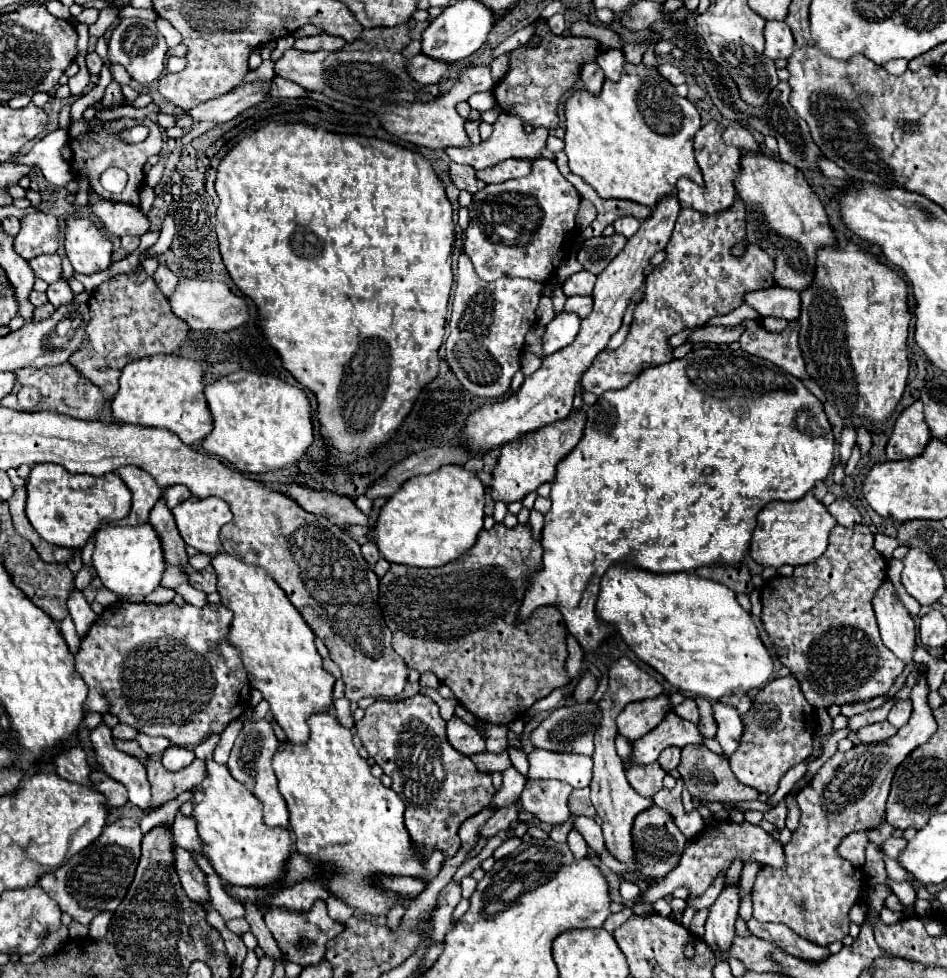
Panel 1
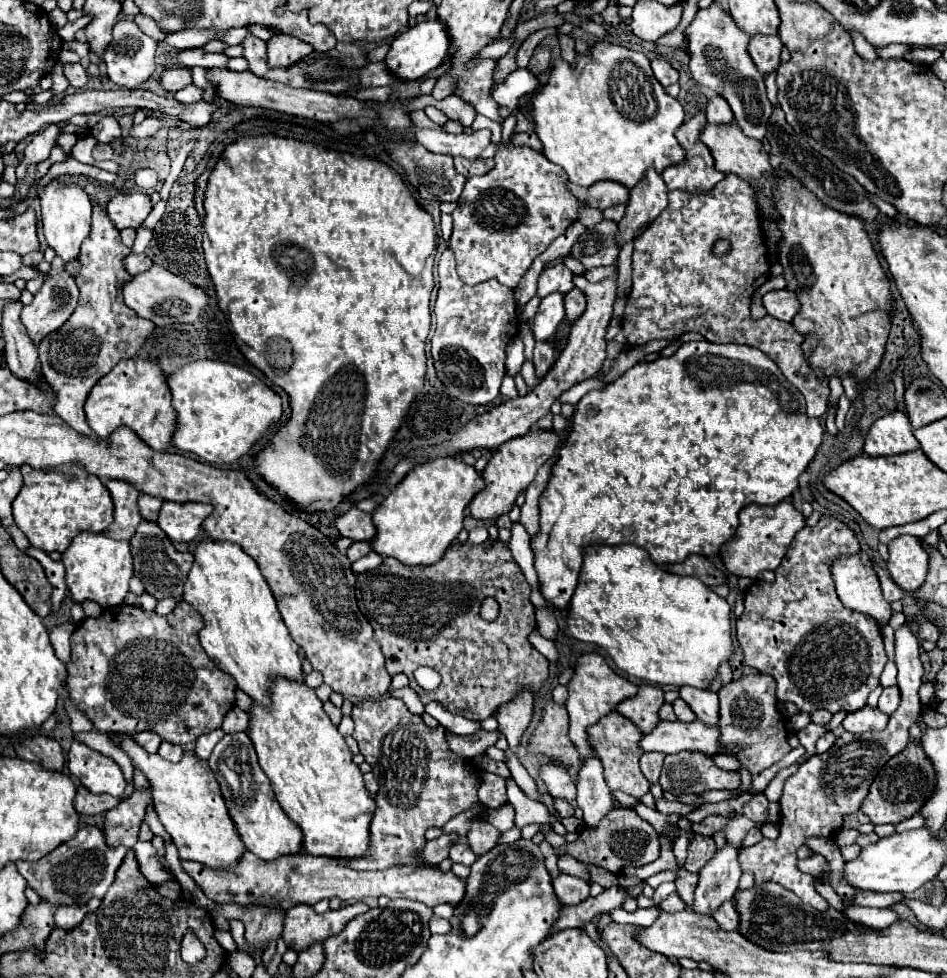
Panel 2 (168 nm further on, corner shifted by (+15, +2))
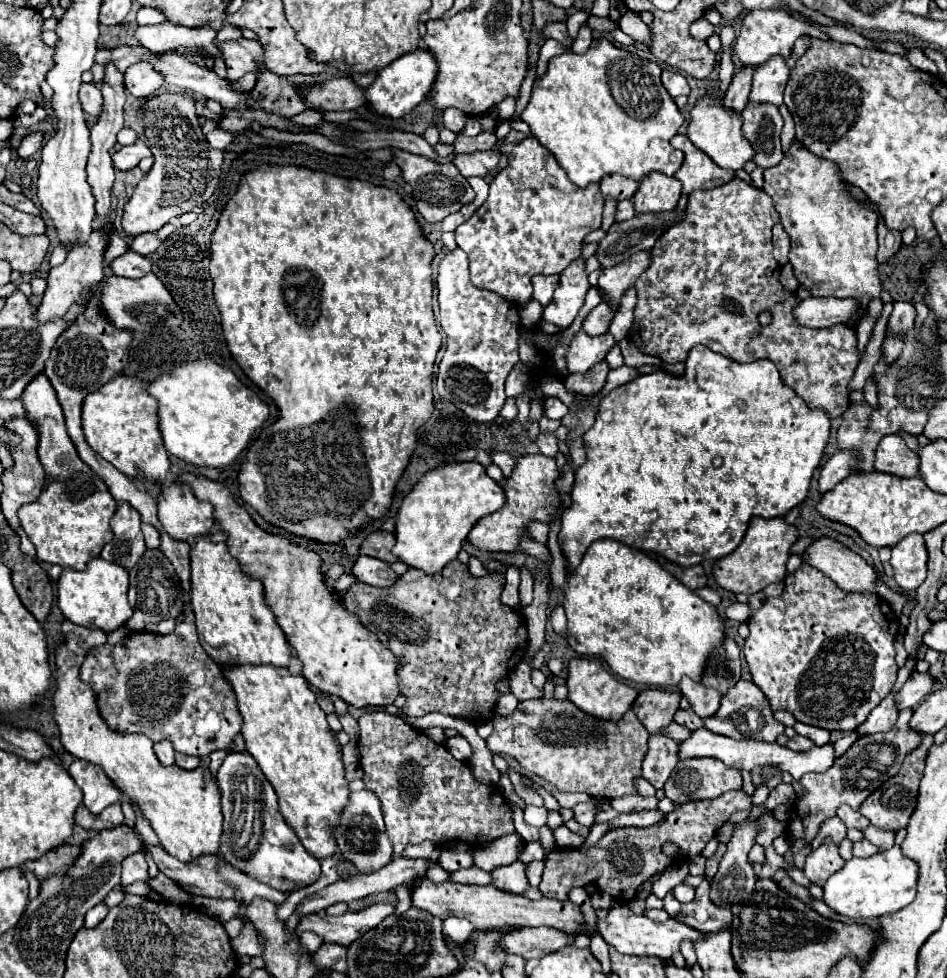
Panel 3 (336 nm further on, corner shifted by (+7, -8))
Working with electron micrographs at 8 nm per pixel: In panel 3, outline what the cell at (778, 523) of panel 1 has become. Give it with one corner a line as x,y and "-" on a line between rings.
753,517
749,521
749,529
741,545
731,555
715,563
713,573
717,583
733,593
749,593
749,595
761,591
769,583
781,583
787,575
787,559
797,539
799,539
799,529
795,525
789,525
783,517
777,519

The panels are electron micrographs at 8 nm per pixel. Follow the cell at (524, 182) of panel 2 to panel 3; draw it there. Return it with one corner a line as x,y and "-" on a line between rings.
527,137
515,145
509,155
509,163
501,169
489,189
487,201
475,211
475,215
457,227
455,239
457,245
469,255
469,273
471,283
479,289
495,291
501,297
509,299
511,303
525,305
531,299
531,277
537,273
551,275
561,273
571,261
581,255
581,241
587,233
601,227
601,211
603,211
603,197
599,187
577,187
573,185
565,171
557,167
553,155
537,143
535,137

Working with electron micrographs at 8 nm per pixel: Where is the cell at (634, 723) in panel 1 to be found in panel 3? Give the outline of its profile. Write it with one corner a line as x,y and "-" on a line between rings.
645,689
633,703
633,711
651,735
659,735
673,721
675,711
679,709
679,701
681,693
677,691

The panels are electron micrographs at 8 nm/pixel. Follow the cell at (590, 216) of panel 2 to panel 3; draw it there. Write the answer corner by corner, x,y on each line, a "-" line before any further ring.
605,201
605,209
603,209
603,225
601,225
601,229
603,231
607,231
611,225
613,225
613,221
615,221
615,201

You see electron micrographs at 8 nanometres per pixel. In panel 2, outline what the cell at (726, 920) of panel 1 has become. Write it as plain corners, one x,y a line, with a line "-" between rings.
725,845
705,863
699,871
699,885
695,891
695,913
711,915
723,901
731,901
741,877
741,867
737,861
739,849

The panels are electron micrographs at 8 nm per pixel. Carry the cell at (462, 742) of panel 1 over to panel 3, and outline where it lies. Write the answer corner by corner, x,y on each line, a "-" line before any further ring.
531,699
521,701
513,715
497,715
497,725
487,739
487,749
495,755
511,755
533,775
547,779
557,791
587,793
591,797
637,795
635,781
641,777
641,763
649,749
649,731
627,711
619,721
601,721
585,715
569,701

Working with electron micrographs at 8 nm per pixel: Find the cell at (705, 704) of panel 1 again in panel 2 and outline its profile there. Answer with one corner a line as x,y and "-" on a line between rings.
681,697
673,701
673,711
675,711
677,719
681,719
681,721
693,721
693,717
695,717
693,711
689,709
689,705

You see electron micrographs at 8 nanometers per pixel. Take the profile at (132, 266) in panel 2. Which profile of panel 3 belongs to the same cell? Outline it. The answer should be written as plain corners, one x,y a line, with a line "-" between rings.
127,251
119,259
113,261
113,273
119,277
129,277
129,279
141,279
151,271
151,261
139,253

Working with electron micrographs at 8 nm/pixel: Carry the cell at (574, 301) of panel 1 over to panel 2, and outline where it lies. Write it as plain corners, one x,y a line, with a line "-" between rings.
571,289
567,295
565,295
565,311
567,311
567,319
569,321
575,321
583,315
585,311
585,295
579,291
579,289

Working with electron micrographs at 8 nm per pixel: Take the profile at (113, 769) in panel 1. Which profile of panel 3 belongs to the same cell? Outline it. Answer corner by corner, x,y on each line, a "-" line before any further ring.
75,759
69,767
69,775
83,791
83,803
91,813
101,813
105,807
121,801
123,793
107,779
107,775
89,761

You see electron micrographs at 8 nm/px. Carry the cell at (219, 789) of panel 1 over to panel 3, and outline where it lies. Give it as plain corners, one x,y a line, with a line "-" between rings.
65,621
61,631
65,633
65,641
57,649
59,673
53,707
63,747
71,755
99,765
125,797
139,803
143,815
151,821
151,827
169,855
183,863
193,863
201,855
217,855
223,833
223,813
221,791
211,771
201,767
193,771
179,769
177,765
163,767
153,753
153,741
149,737
119,735
109,731
97,711
91,687
79,679
79,665
83,663
85,653
95,645
107,643
105,631
81,627
71,621

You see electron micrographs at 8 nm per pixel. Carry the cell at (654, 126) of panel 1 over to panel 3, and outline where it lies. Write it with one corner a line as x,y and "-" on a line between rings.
593,39
591,47
587,53
583,55
577,55
577,53
563,53
559,57
553,57
549,61
549,67
547,67
547,73
541,77
541,81
537,81
533,85
533,93
531,93
531,99
525,107
525,111
521,113
521,119
531,127
531,133
539,139
539,143
549,149
553,153
553,157
557,159
559,167
563,167
567,171
567,177
577,185
577,187
587,187
591,183
599,183
605,175
613,175
613,173
619,173
623,177
629,177
629,179
635,179
635,181
643,181
651,171
661,171
669,177
673,177
679,167
683,165
683,151
679,149
673,149
671,147
671,139
679,133
679,127
685,125
685,117
681,115
681,111
677,109
675,101
671,99
671,95
665,91
663,83
661,83
661,67
655,63
655,61
643,61
639,59
637,55
631,55
629,51
623,51
623,49
617,49
609,39

